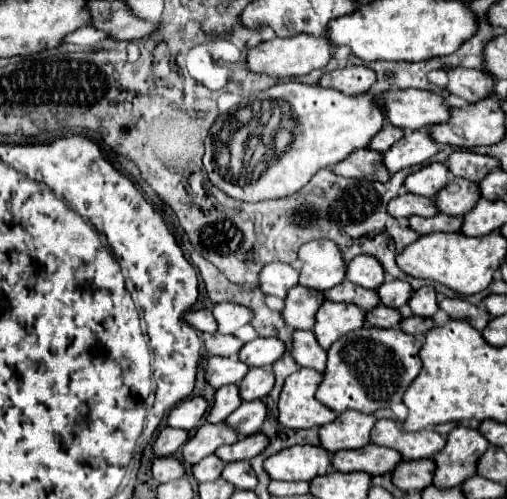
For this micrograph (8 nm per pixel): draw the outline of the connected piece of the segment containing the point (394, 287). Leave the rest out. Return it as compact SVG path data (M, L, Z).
M392 280L392 282L384 282L378 288L378 294L380 294L380 300L382 300L384 306L400 308L410 300L412 286L408 282L404 282L404 280Z

